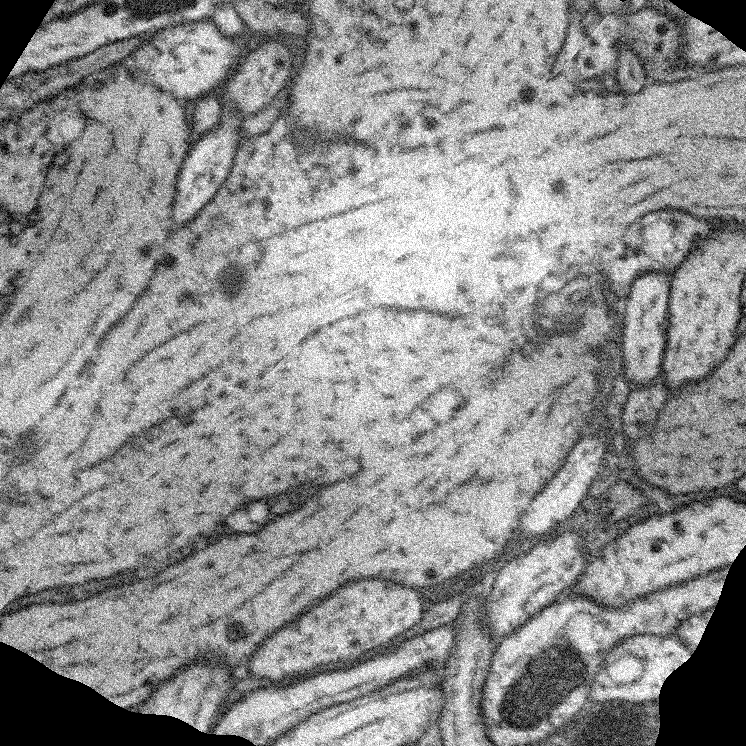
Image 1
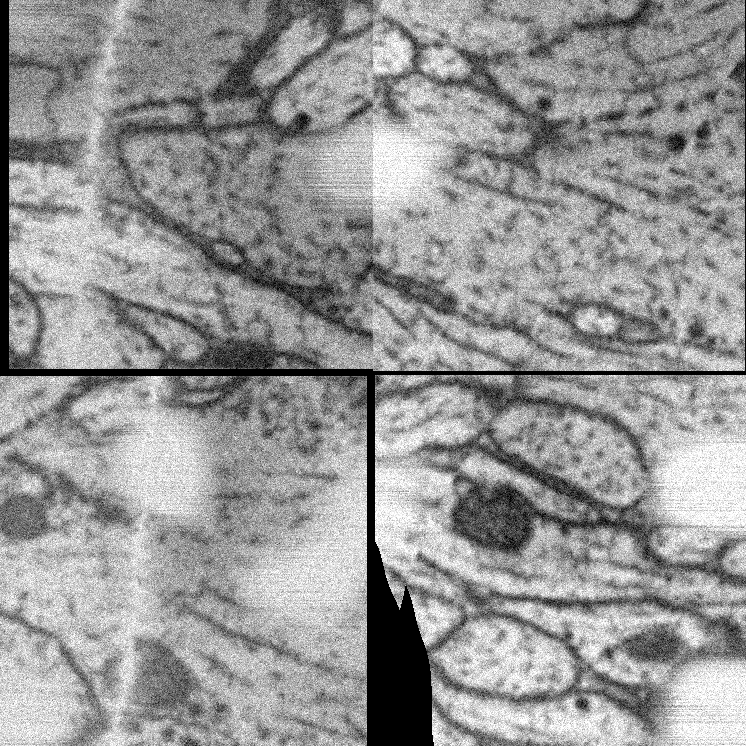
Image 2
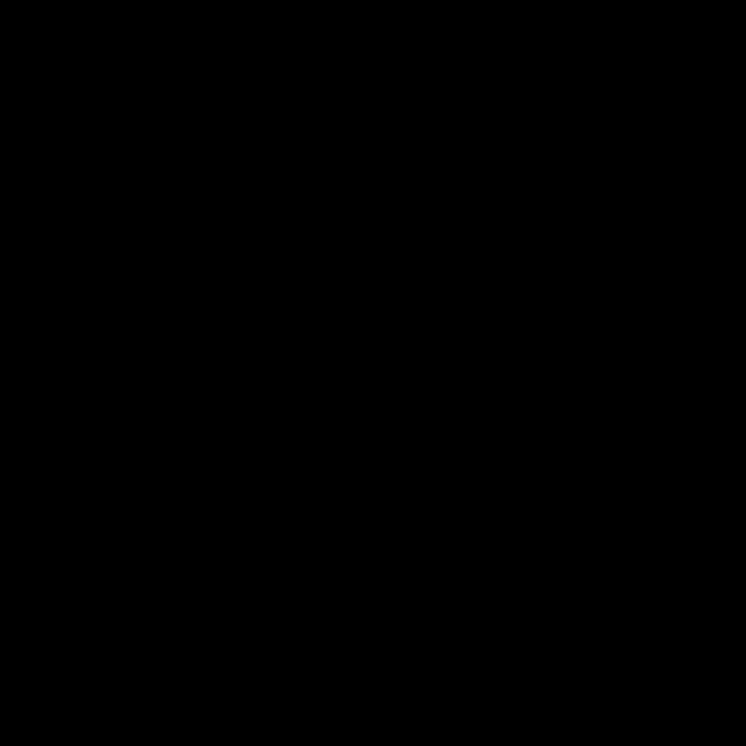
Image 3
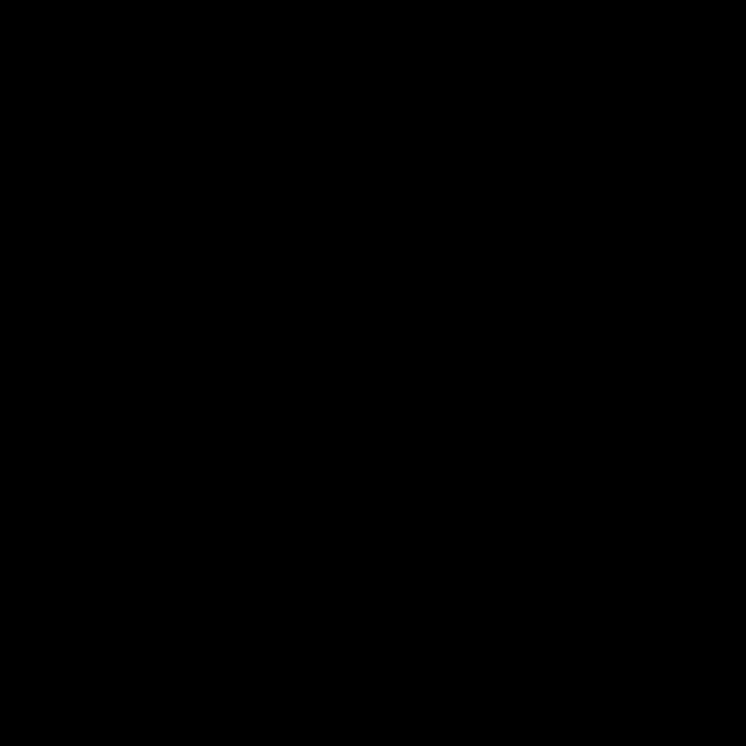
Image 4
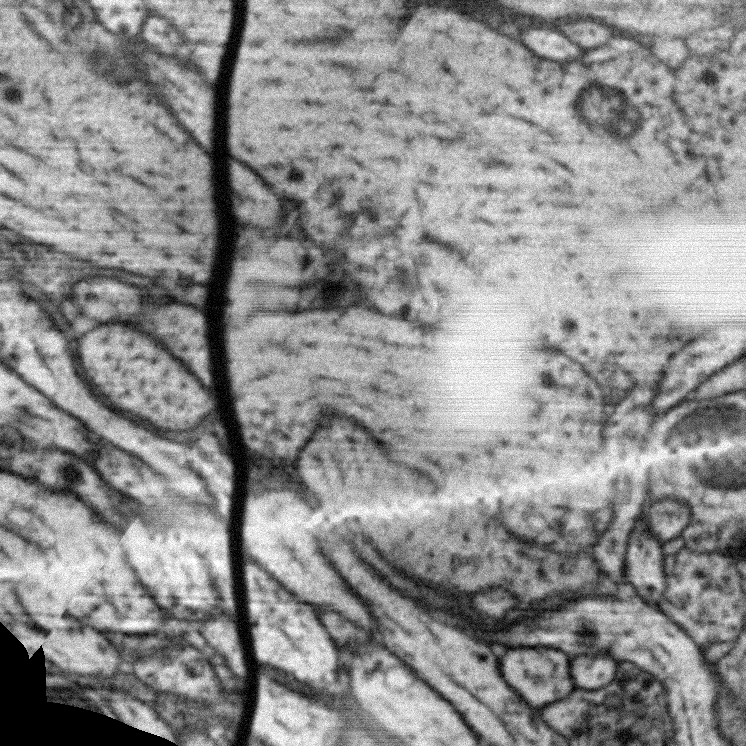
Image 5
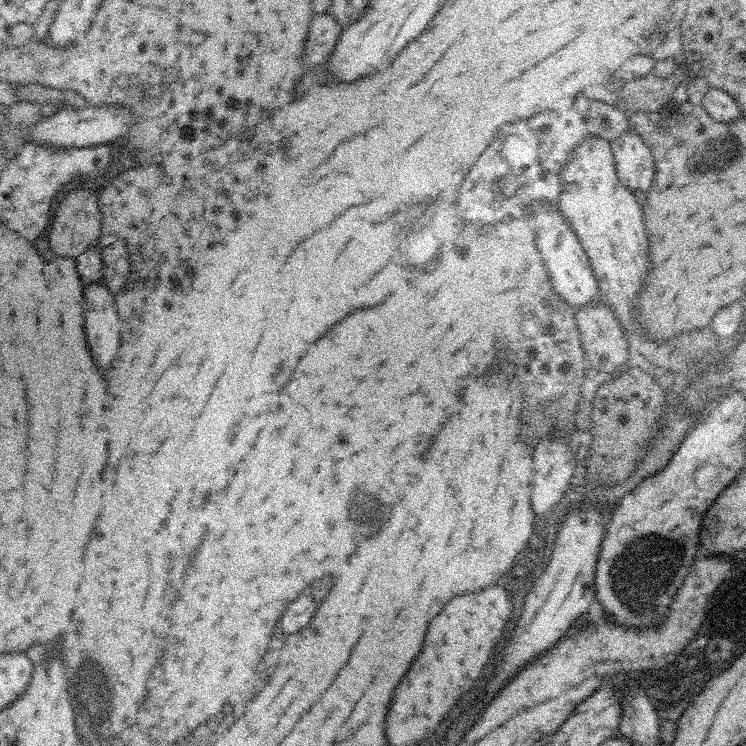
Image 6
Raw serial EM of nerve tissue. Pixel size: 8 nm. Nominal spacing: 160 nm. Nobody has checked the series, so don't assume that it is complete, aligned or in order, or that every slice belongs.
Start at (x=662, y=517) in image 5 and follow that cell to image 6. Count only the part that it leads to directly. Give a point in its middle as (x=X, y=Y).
(x=634, y=163)

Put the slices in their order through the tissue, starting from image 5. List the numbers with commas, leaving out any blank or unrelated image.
5, 2, 1, 6

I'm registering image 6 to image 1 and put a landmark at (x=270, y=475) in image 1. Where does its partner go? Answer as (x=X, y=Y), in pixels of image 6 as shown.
(x=304, y=552)

